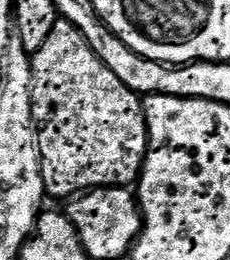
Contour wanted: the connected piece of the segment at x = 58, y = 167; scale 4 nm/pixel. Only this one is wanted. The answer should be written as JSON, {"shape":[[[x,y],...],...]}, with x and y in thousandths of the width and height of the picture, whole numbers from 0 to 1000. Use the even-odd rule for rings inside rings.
{"shape":[[[257,77],[239,92],[239,108],[222,108],[222,138],[204,138],[187,185],[170,185],[170,200],[152,200],[135,215],[135,235],[143,242],[143,462],[161,492],[161,550],[178,573],[178,658],[187,662],[200,750],[217,765],[283,762],[278,769],[300,769],[357,738],[426,723],[574,719],[613,681],[613,658],[630,635],[630,592],[648,577],[648,496],[630,473],[617,365],[591,362],[570,338],[552,338],[552,323],[535,323],[535,308],[504,300],[500,277],[483,277],[483,262],[465,262],[465,246],[448,246],[448,231],[430,231],[430,215],[413,215],[413,200],[396,200],[396,169],[378,169],[378,154],[361,154],[361,123],[343,123],[343,108],[326,108],[326,92],[278,77]]]}

